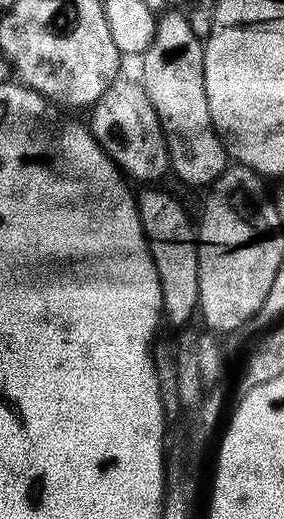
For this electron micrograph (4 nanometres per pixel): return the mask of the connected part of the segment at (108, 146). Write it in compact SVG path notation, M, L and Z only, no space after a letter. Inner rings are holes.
M140 79L114 80L111 87L92 104L89 114L88 131L130 181L161 182L157 180L170 175L167 138L163 134L159 114L155 114L155 106L151 106L151 98L147 98L147 90Z

